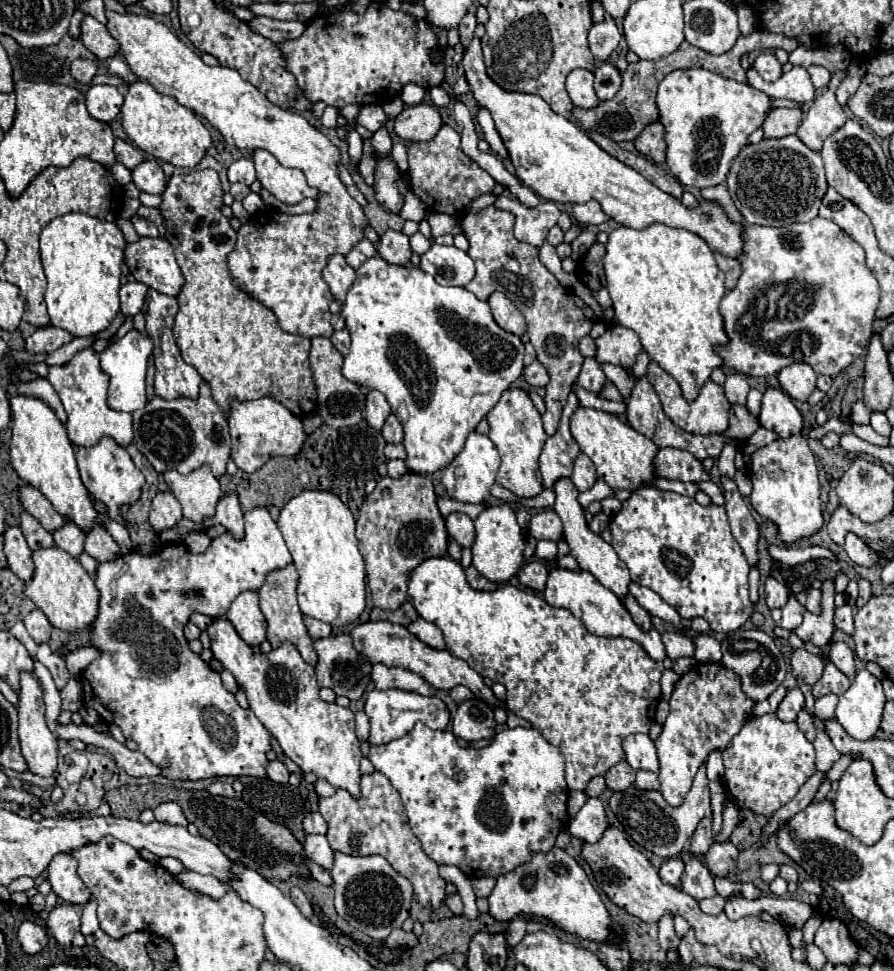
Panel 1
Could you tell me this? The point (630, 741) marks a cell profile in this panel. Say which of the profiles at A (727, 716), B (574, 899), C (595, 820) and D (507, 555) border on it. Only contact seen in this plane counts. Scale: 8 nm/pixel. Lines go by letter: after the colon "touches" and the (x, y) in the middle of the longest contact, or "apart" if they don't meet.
A: touches (657, 755)
B: apart
C: apart
D: apart

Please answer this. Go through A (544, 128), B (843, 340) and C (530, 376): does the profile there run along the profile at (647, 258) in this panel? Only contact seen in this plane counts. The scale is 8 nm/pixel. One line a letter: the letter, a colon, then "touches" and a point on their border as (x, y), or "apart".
A: touches (672, 226)
B: touches (723, 329)
C: apart

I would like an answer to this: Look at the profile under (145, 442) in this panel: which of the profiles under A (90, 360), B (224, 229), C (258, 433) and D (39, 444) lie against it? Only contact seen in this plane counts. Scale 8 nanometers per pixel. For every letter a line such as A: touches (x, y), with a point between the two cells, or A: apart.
A: touches (132, 428)
B: touches (213, 398)
C: touches (229, 436)
D: apart

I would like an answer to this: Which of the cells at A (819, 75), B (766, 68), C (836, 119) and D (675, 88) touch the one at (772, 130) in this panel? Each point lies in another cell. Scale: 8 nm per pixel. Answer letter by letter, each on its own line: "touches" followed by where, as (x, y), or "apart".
A: apart
B: apart
C: touches (801, 120)
D: touches (766, 117)

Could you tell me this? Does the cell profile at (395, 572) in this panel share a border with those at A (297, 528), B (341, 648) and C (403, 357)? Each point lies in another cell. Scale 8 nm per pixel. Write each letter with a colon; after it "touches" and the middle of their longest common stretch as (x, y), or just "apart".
A: touches (360, 552)
B: apart
C: touches (419, 473)

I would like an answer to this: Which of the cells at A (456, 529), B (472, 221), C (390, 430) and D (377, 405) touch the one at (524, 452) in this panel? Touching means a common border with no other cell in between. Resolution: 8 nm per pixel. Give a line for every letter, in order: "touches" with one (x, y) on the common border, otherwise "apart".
A: apart
B: touches (543, 426)
C: apart
D: apart

